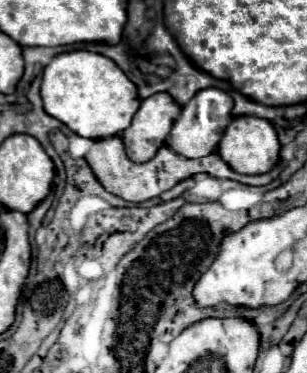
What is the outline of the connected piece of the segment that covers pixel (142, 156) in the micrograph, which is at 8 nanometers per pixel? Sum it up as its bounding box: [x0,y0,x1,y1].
[123,92,181,162]

